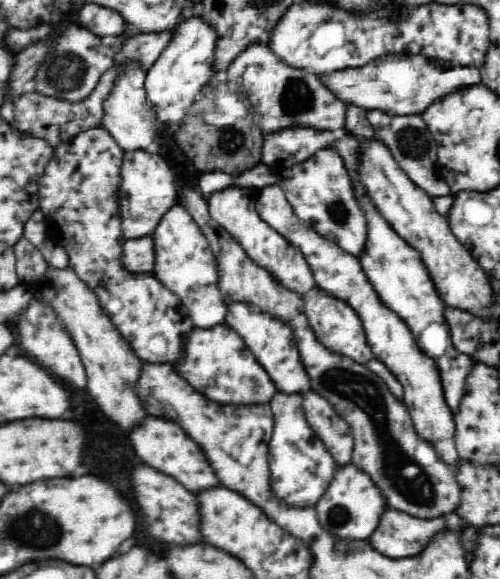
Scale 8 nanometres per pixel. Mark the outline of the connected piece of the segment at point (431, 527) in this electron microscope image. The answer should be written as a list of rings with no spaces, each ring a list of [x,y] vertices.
[[[389,508],[387,513],[383,514],[379,528],[371,534],[368,540],[375,547],[375,550],[380,554],[387,555],[388,558],[412,558],[422,554],[439,534],[462,532],[464,524],[461,516],[457,513],[433,518],[433,520],[424,520],[423,518],[413,518],[410,514]]]

